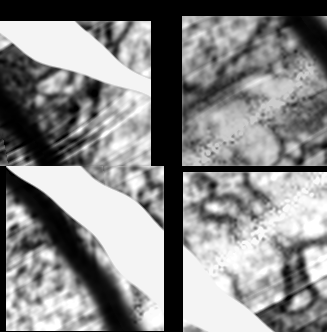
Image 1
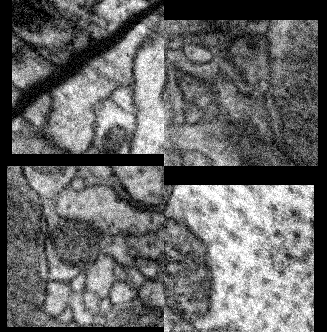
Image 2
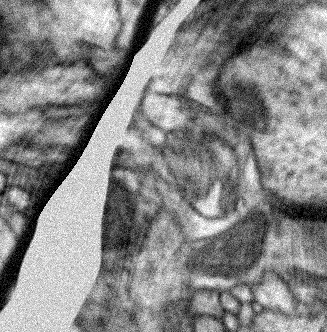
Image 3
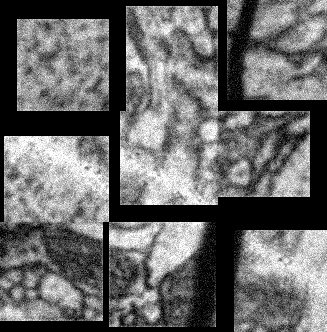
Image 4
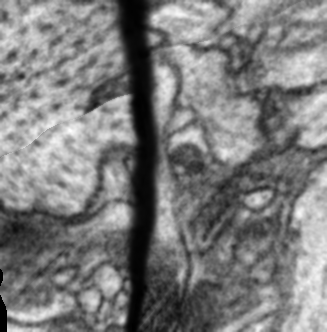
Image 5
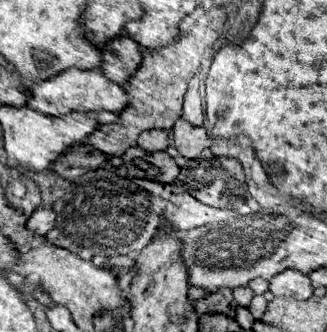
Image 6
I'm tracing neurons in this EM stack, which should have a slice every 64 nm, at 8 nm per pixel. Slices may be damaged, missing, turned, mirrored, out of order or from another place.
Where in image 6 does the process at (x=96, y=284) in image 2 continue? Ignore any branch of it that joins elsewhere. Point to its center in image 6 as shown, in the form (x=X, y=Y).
(x=290, y=284)

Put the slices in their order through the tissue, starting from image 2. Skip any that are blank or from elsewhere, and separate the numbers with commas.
2, 5, 1, 4, 3, 6

